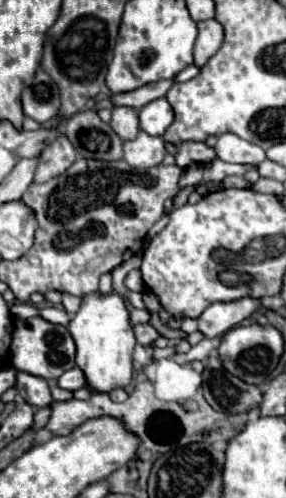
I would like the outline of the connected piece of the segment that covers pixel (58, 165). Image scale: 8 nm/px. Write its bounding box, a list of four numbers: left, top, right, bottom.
[34,135,76,183]

